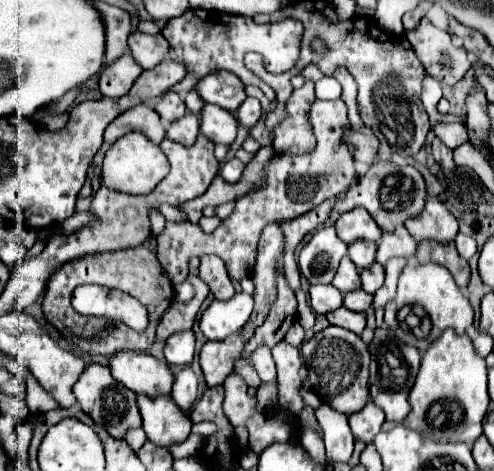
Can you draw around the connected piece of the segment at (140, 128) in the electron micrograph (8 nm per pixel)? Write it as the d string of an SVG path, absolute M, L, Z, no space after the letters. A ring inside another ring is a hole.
M137 104L123 114L119 114L105 130L105 140L115 142L127 132L141 132L155 144L159 144L165 136L165 128L157 116L157 112L147 104Z

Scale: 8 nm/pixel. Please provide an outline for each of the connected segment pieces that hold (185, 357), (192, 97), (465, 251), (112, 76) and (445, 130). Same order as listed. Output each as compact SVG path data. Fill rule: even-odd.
M193 330L179 332L167 338L165 342L165 358L169 364L191 364L195 354L195 334Z
M191 90L191 92L185 96L185 106L187 106L187 110L189 110L189 112L193 112L195 116L199 116L199 114L201 114L203 104L205 104L205 102L199 98L199 94L197 94L195 90Z
M459 234L455 238L455 244L457 244L457 250L459 254L465 258L465 260L471 260L471 256L477 252L477 244L471 236L465 236L465 234Z
M131 54L117 58L113 64L105 66L99 78L99 90L107 98L121 98L125 96L143 68L133 60Z
M439 124L433 128L433 132L449 146L457 148L463 142L467 142L467 128L463 124Z

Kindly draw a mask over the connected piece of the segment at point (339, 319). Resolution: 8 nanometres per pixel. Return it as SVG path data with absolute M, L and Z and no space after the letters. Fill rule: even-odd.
M337 308L325 316L327 316L329 324L341 326L353 334L361 334L365 328L365 314L363 312L351 312L347 308Z

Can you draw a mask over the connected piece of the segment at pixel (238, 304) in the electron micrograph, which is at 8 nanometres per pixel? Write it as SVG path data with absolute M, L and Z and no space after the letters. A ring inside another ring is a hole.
M237 292L229 300L213 300L211 306L201 314L201 332L207 340L225 340L245 326L251 310L253 298L245 292Z

